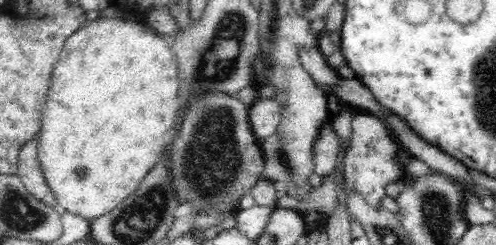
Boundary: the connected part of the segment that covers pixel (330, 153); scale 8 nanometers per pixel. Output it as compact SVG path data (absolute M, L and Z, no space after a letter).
M331 121L325 122L320 130L320 136L316 137L313 146L314 172L319 176L331 175L337 167L338 152L340 151L339 137L336 135Z

